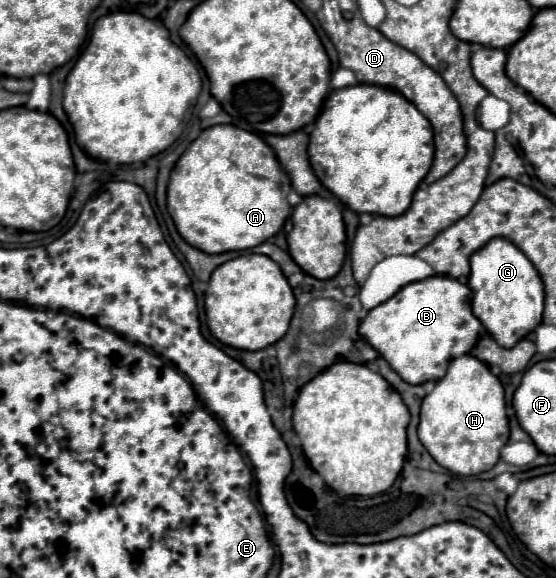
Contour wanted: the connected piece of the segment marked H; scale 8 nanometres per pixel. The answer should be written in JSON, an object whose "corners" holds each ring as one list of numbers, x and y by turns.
{"corners":[[473,355,453,359,447,375,423,399,419,439,431,457,457,475,477,475,499,461,501,447,509,441,509,421,501,381]]}

